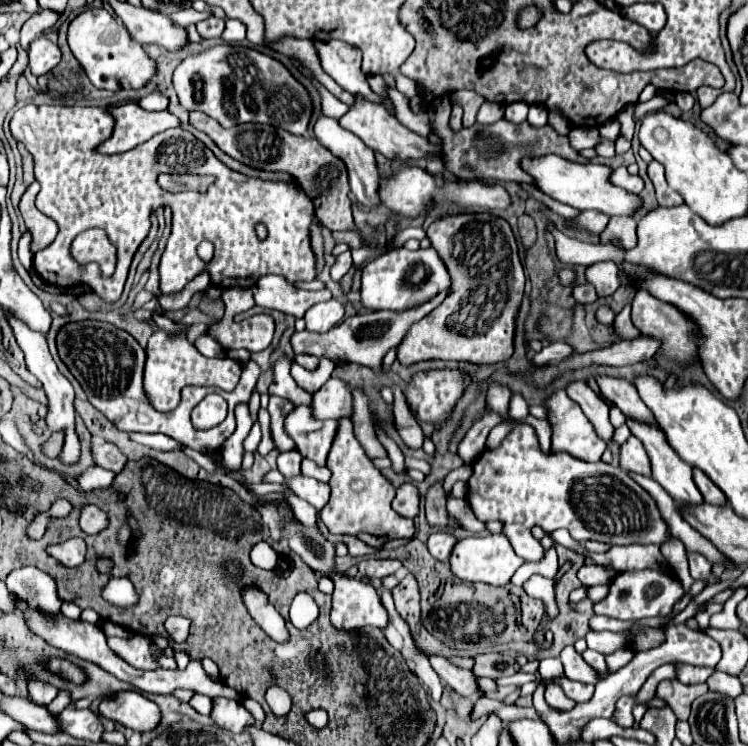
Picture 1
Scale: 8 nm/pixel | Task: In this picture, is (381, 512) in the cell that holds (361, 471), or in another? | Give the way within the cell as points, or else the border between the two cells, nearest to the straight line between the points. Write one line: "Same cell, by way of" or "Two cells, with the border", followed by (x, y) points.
Same cell, by way of (375, 488)

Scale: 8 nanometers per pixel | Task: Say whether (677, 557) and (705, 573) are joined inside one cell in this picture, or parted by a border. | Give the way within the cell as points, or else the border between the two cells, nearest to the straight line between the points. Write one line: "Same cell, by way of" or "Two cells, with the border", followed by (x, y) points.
Two cells, with the border (688, 554), (689, 571), (691, 573), (691, 577), (693, 577), (693, 579), (696, 580)

